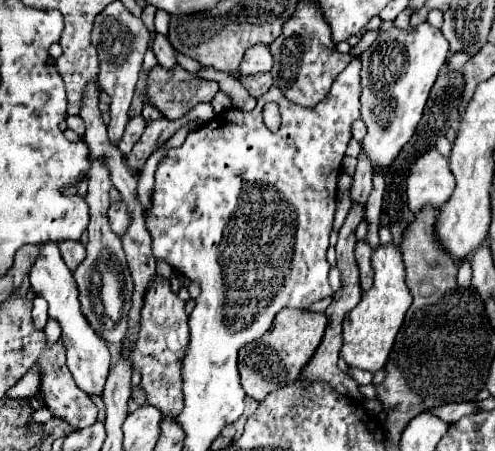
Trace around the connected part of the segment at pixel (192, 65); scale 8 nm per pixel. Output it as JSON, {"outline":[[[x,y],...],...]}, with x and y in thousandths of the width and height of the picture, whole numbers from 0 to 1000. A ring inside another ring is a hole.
{"outline":[[[358,113],[358,142],[366,144],[366,149],[392,166],[400,166],[402,157],[408,153],[404,140],[362,118],[362,113]]]}

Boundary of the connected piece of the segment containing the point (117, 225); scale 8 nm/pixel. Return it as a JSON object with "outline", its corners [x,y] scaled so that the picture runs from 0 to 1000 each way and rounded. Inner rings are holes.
{"outline":[[[228,450],[228,455],[220,459],[220,468],[216,468],[216,486],[220,486],[224,508],[228,508],[236,521],[244,521],[244,517],[257,508],[257,499],[261,499],[257,459],[244,455],[244,450]]]}

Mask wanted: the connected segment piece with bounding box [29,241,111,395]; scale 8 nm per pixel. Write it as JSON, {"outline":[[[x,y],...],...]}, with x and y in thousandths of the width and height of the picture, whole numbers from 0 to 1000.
{"outline":[[[99,534],[87,543],[71,588],[63,592],[59,614],[63,614],[63,636],[67,636],[71,654],[87,659],[99,672],[99,703],[123,721],[123,756],[135,774],[135,814],[139,814],[152,849],[180,876],[204,876],[212,840],[216,840],[220,805],[224,805],[220,769],[216,769],[216,756],[200,752],[192,729],[176,716],[176,703],[164,694],[160,641],[152,636],[147,605],[131,588],[115,539]]]}

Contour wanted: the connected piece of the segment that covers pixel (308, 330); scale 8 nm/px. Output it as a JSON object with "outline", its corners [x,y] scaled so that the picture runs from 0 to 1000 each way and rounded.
{"outline":[[[584,681],[576,690],[564,690],[539,743],[515,752],[515,761],[499,761],[499,769],[487,769],[483,778],[483,831],[495,876],[515,889],[531,889],[535,876],[543,876],[547,867],[596,849],[612,809],[628,796],[640,765],[648,761],[657,721],[657,694]]]}

